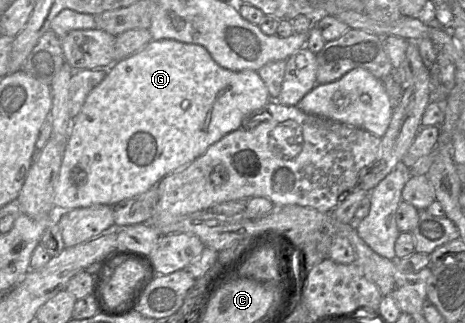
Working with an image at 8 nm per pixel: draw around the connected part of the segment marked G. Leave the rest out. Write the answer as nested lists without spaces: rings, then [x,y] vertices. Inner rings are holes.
[[[173,39],[152,40],[138,52],[136,52],[122,60],[115,62],[109,68],[95,68],[95,69],[107,69],[107,73],[106,73],[106,76],[104,77],[104,79],[89,92],[80,112],[71,121],[71,125],[70,125],[70,129],[69,129],[69,133],[68,133],[68,137],[66,140],[65,149],[64,149],[64,153],[63,153],[62,164],[60,167],[59,176],[58,176],[58,180],[56,182],[54,196],[53,196],[54,208],[58,209],[59,211],[67,211],[67,210],[74,209],[74,208],[89,207],[89,206],[96,205],[96,204],[104,204],[104,205],[114,206],[123,200],[130,199],[136,195],[146,192],[148,189],[150,189],[152,186],[156,185],[161,179],[166,177],[168,174],[175,172],[175,171],[179,170],[180,168],[183,168],[184,166],[187,166],[192,161],[194,161],[196,158],[203,155],[209,146],[218,142],[225,135],[241,128],[243,119],[247,114],[249,114],[255,110],[262,109],[271,99],[268,88],[265,85],[265,83],[263,82],[263,80],[261,79],[261,77],[259,76],[258,71],[254,71],[254,70],[232,71],[232,70],[223,68],[222,66],[220,66],[218,63],[216,63],[214,61],[212,56],[209,54],[209,52],[203,46],[198,45],[198,44],[184,43],[184,42],[176,41]]]

